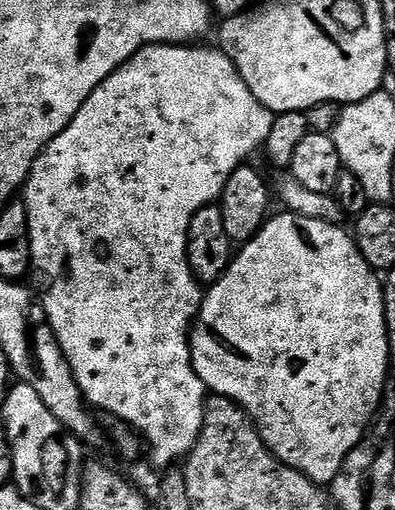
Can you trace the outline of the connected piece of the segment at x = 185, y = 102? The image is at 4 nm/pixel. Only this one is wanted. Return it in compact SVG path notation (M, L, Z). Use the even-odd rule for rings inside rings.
M180 44L178 46L144 46L142 50L138 50L134 58L131 58L124 66L117 68L108 76L104 82L92 92L89 100L85 100L85 104L81 104L81 112L77 112L77 116L73 116L73 120L65 128L65 132L61 132L55 137L48 146L37 156L37 160L33 164L33 168L27 177L27 184L21 191L21 200L26 204L29 212L29 240L31 241L31 270L33 274L39 277L39 290L41 295L41 310L45 315L46 322L53 328L53 332L57 336L57 340L61 344L61 352L65 352L65 360L69 360L73 376L77 380L77 384L83 389L83 396L87 399L92 407L99 410L108 410L116 418L125 420L135 430L138 430L143 435L143 440L146 449L151 454L151 462L160 468L168 468L176 464L182 463L187 455L191 453L191 449L197 444L199 433L203 427L203 408L205 405L205 387L203 381L197 376L197 372L191 363L191 332L193 323L199 312L199 305L203 303L204 291L201 289L201 283L196 280L195 275L191 273L189 268L189 260L187 259L187 233L189 232L189 224L193 220L193 216L197 216L197 212L201 208L218 203L223 196L223 189L229 180L229 176L233 176L233 172L238 166L244 165L248 161L247 158L255 149L262 147L266 143L269 136L269 128L273 128L273 120L275 115L267 110L261 104L261 100L257 100L257 96L253 96L253 92L249 92L249 88L245 84L245 80L241 80L241 76L237 72L237 68L229 60L229 56L223 53L218 48L212 50L195 50L194 45Z

